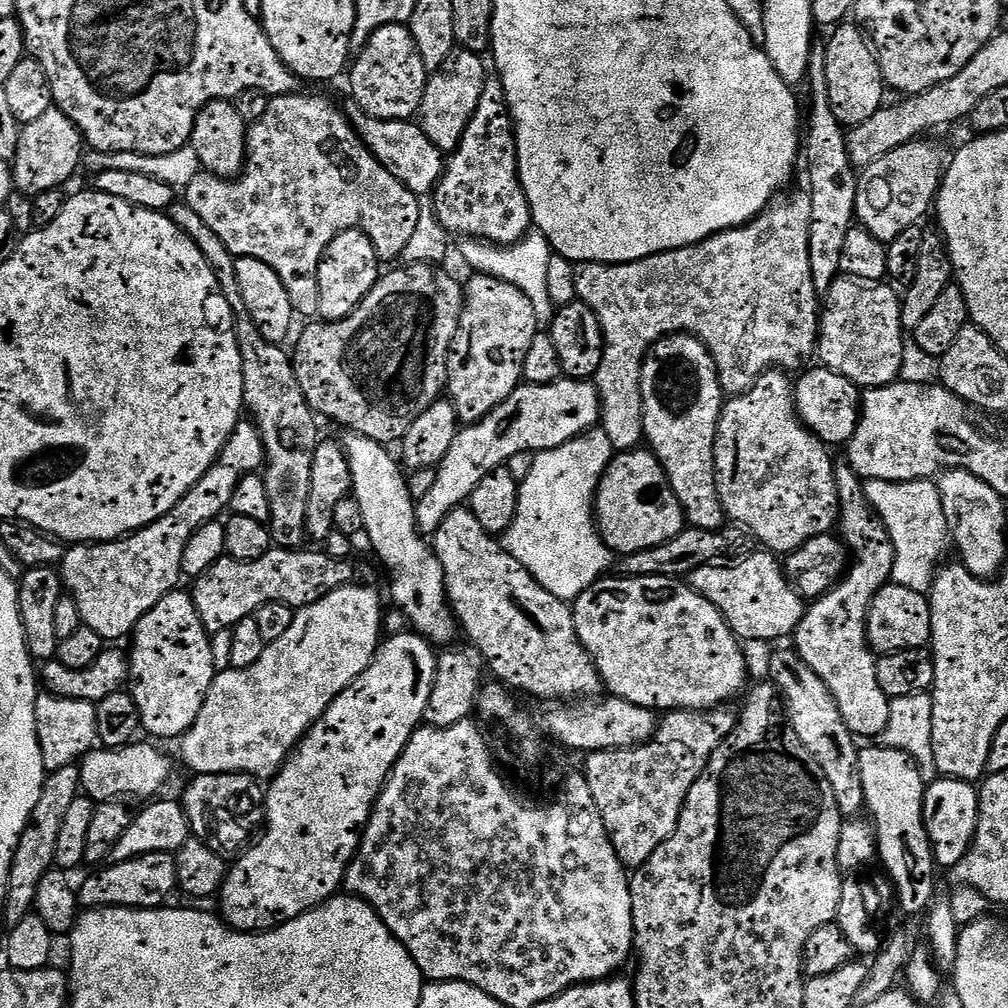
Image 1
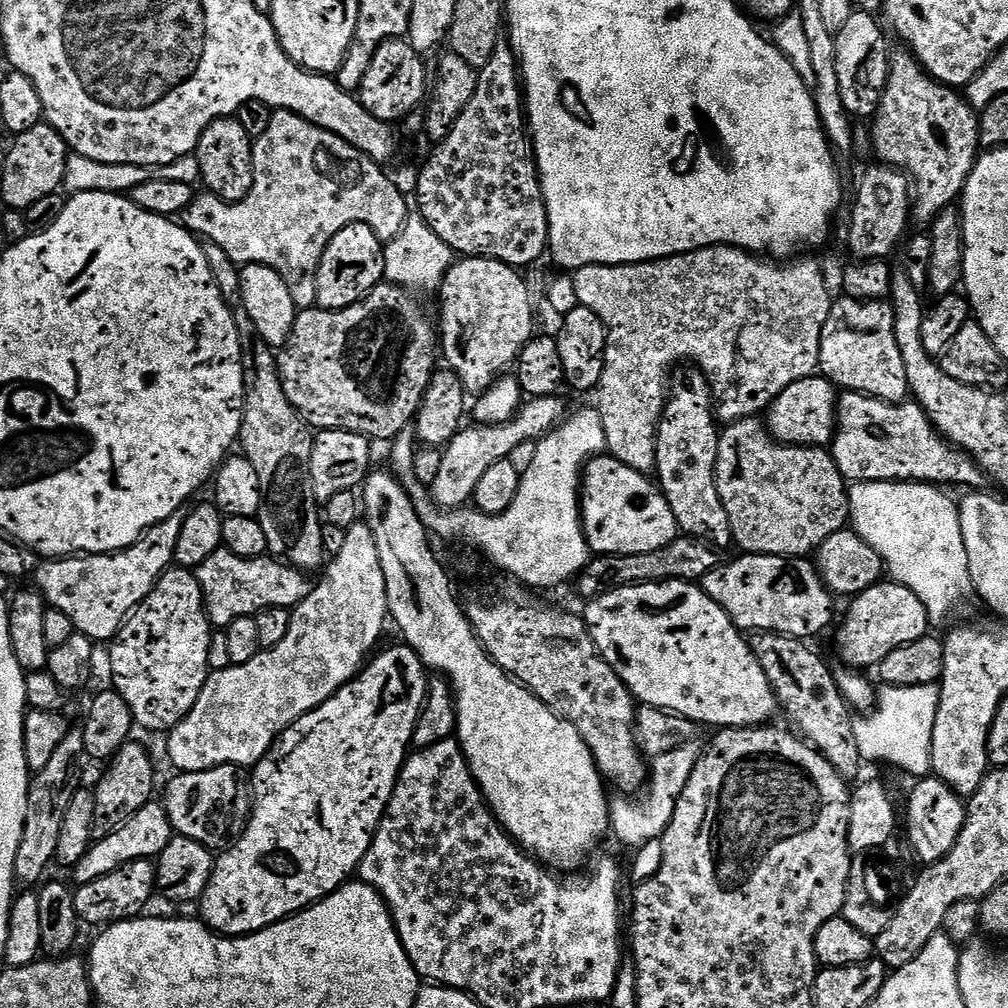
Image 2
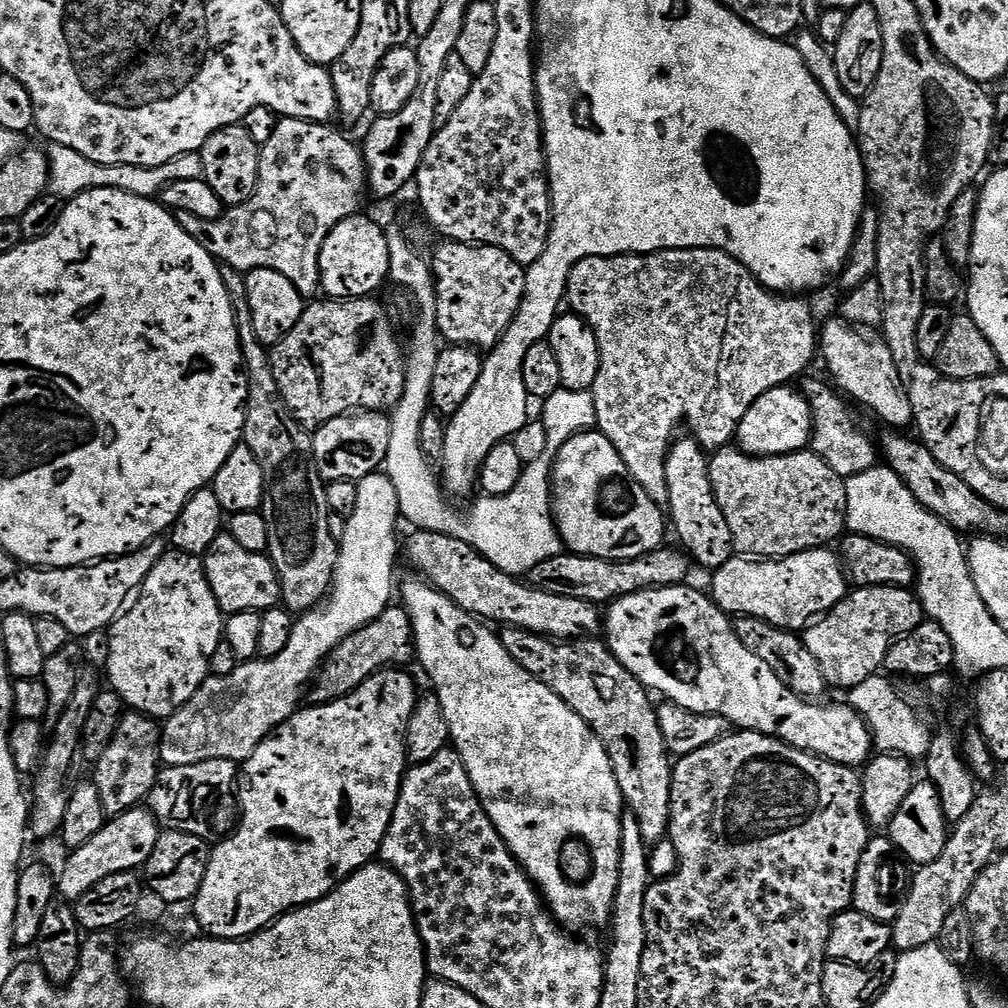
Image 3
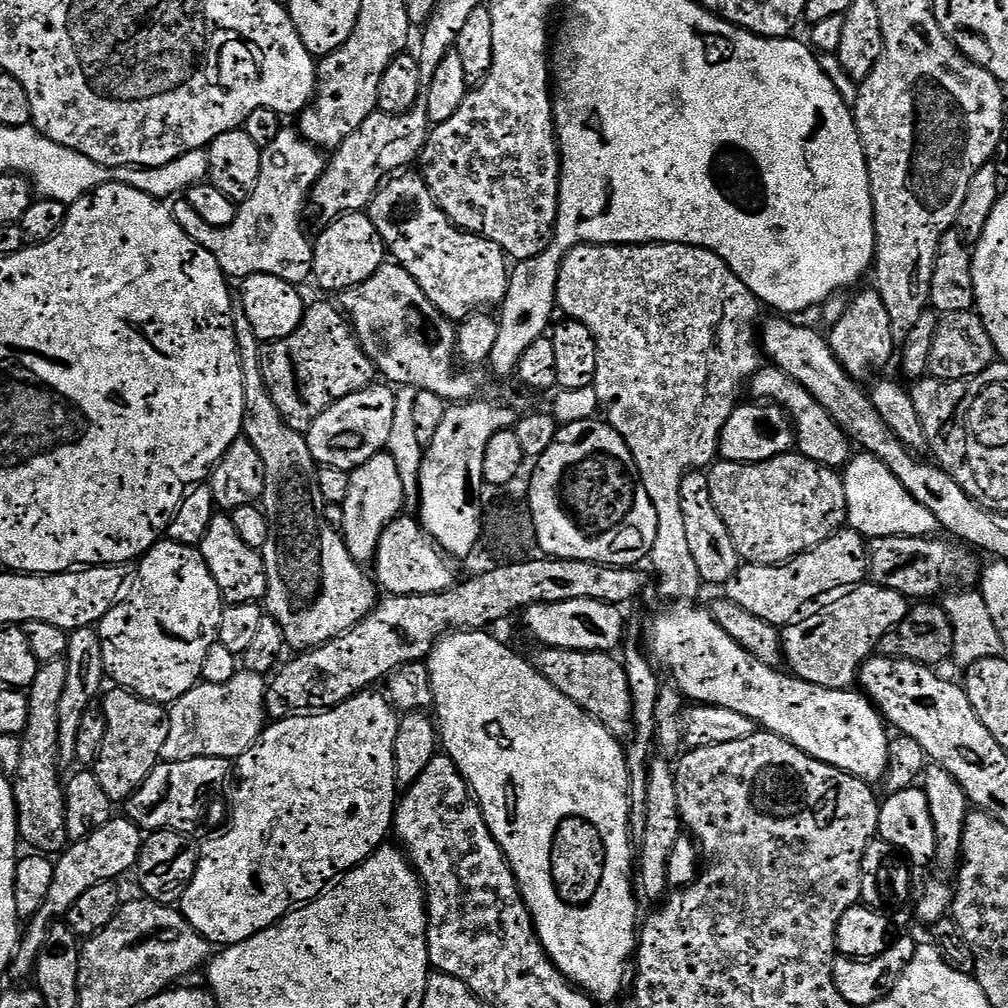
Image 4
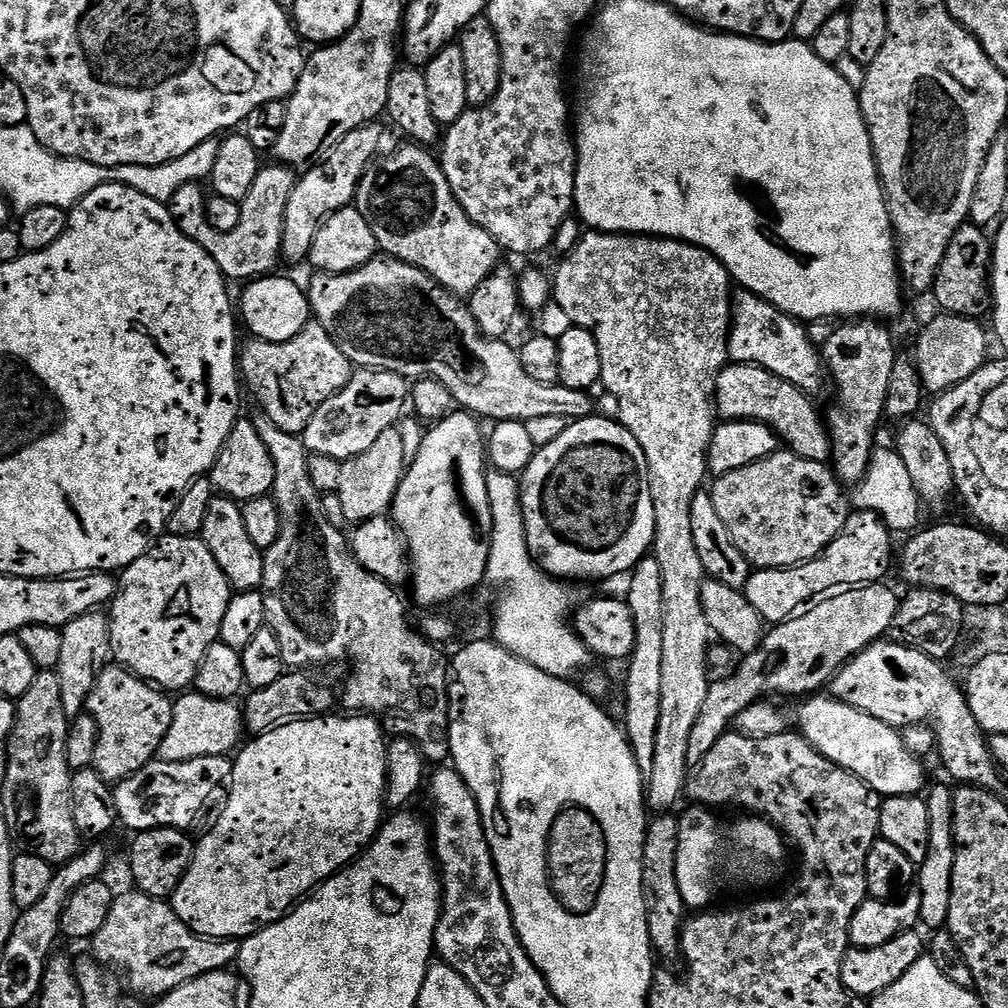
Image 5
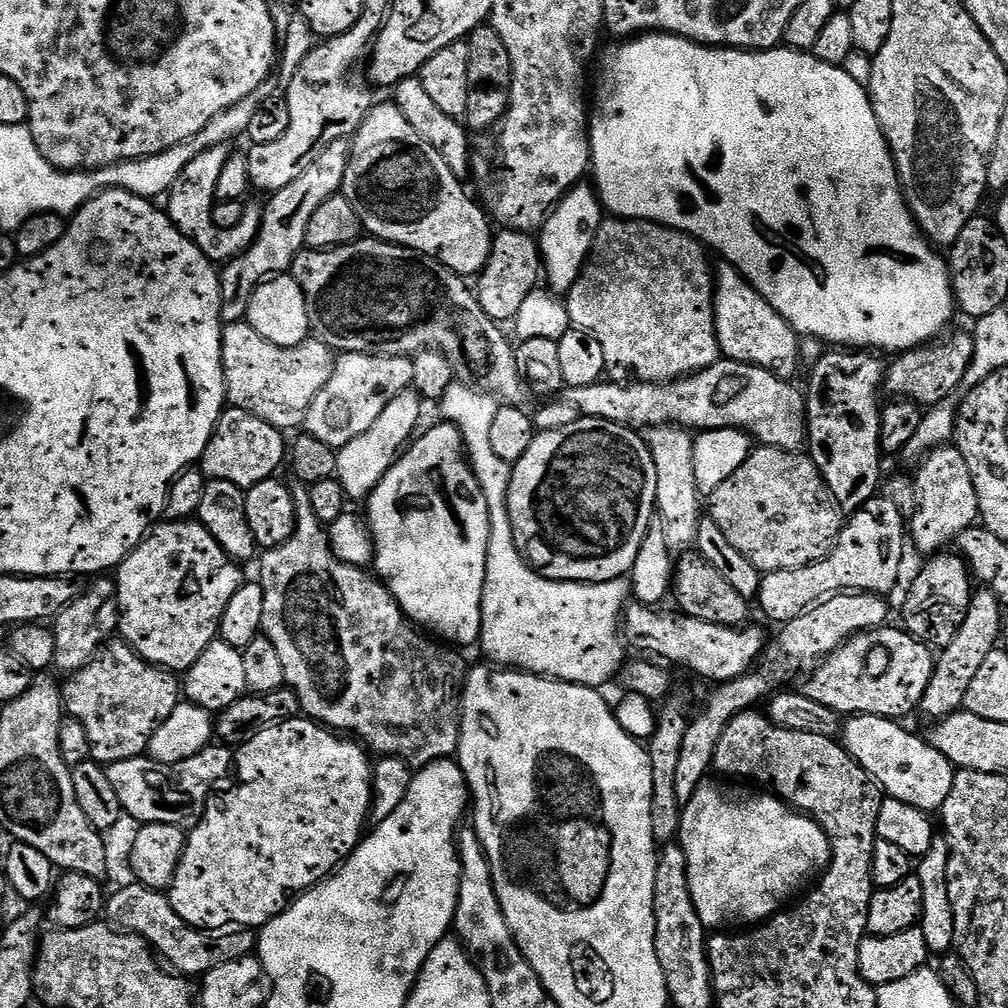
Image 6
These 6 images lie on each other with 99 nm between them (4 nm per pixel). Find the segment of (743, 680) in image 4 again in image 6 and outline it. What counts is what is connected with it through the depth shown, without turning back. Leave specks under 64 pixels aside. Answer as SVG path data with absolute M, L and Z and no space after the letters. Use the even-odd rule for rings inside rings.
M853 716L843 725L842 743L891 799L901 800L929 814L939 813L946 798L950 798L950 786L954 786L957 769L943 754L934 750L923 735L915 736L896 724L899 723L895 719L886 716Z

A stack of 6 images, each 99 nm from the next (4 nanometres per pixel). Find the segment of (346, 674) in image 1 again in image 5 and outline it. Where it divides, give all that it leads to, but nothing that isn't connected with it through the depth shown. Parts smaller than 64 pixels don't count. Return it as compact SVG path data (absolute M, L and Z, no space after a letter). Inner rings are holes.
M399 427L386 430L386 434L380 435L374 446L370 446L370 450L344 461L338 499L345 518L350 522L349 525L355 526L364 520L385 515L392 507L392 499L396 497L400 479L404 477L405 471L406 461ZM195 690L181 696L184 697L173 703L170 730L166 730L166 738L162 738L159 759L166 762L186 762L203 756L228 756L241 743L240 732L245 731L241 705L232 700L201 696Z

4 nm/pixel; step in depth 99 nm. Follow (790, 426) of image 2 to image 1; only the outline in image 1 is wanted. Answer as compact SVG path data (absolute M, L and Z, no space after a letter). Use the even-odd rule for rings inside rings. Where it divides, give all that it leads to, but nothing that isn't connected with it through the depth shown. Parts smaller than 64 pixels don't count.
M823 366L809 367L801 376L804 377L794 384L796 414L800 423L806 425L823 444L847 445L860 421L861 389L850 382L850 378L842 378L842 374L834 374Z

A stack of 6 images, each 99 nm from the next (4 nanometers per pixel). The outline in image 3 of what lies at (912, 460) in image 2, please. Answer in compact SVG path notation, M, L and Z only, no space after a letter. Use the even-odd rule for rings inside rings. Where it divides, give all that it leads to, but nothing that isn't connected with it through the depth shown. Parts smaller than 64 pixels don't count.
M805 379L802 385L804 397L812 408L812 442L811 451L822 458L841 478L857 476L866 470L877 467L878 444L871 440L856 425L852 412L848 409L849 401L831 383L823 384L820 380ZM848 403L848 404L847 404ZM877 456L877 460L876 460Z

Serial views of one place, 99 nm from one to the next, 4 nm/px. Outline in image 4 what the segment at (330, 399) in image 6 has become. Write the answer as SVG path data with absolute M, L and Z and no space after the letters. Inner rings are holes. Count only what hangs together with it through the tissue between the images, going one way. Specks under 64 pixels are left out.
M373 382L367 388L358 390L338 402L334 402L309 426L306 433L310 454L317 465L326 468L337 468L351 473L352 469L370 462L379 452L385 451L390 438L390 426L394 426L394 410L396 409L396 392L387 383Z

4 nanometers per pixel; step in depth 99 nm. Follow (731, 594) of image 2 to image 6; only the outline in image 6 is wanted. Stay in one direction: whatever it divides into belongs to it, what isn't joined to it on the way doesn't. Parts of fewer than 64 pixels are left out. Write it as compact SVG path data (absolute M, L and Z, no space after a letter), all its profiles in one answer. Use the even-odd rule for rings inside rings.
M874 498L866 502L858 511L847 517L846 523L840 530L840 537L836 545L826 558L814 562L810 566L802 566L794 570L778 570L769 572L761 579L758 585L760 608L772 620L777 620L777 625L783 626L798 618L803 612L813 608L821 600L829 596L846 592L875 592L889 594L896 588L900 580L900 567L904 564L904 544L906 548L906 516L905 513L894 506L887 498Z

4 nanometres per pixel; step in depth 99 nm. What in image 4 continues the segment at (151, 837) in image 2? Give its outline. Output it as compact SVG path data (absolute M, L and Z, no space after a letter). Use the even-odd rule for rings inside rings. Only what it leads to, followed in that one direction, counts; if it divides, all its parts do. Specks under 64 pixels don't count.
M114 818L106 822L94 834L86 838L69 843L63 852L54 860L54 882L50 882L50 894L46 894L46 902L37 910L35 916L27 921L23 929L20 942L12 953L12 963L8 965L7 975L16 980L24 980L36 971L38 954L46 942L48 933L52 931L53 924L61 918L67 917L70 906L90 890L90 886L98 886L98 882L110 880L119 881L119 876L124 876L133 871L140 857L144 845L145 833L127 818Z

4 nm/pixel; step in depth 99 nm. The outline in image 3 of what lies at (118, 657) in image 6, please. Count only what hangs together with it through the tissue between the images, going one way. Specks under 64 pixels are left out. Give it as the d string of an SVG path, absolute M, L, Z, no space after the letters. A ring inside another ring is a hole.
M132 710L121 719L115 734L112 735L112 741L99 753L97 760L100 761L96 764L96 773L90 776L91 783L98 790L105 817L121 816L132 808L141 807L147 801L162 771L161 743L162 728L153 717Z

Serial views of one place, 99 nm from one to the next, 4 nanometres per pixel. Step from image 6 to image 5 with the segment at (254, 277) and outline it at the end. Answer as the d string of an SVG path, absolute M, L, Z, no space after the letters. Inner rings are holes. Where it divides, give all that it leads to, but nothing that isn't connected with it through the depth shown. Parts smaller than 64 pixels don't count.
M371 123L358 130L350 130L342 143L336 145L319 164L312 165L297 179L296 189L290 194L284 219L282 256L285 261L303 265L310 254L310 246L314 246L316 232L324 223L324 217L332 215L339 208L349 207L355 201L356 191L365 172L377 159L380 132L376 127L375 123Z

